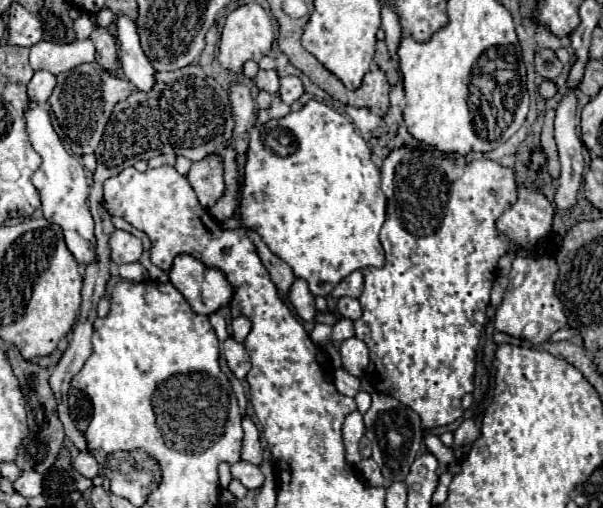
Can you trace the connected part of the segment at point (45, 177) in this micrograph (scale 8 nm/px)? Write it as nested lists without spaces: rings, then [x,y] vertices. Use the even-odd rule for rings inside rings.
[[[29,103],[29,109],[25,111],[25,121],[27,121],[27,133],[29,133],[29,141],[33,145],[33,149],[43,157],[41,167],[33,173],[31,181],[35,185],[35,189],[41,195],[41,209],[47,221],[53,221],[61,227],[63,235],[65,235],[65,243],[67,249],[73,253],[75,261],[83,267],[89,265],[93,261],[97,261],[95,249],[97,249],[97,239],[93,233],[93,217],[87,205],[87,197],[89,197],[89,185],[87,185],[87,177],[83,171],[83,165],[71,157],[65,147],[61,145],[57,133],[51,127],[51,117],[47,111],[43,111],[37,103]]]

